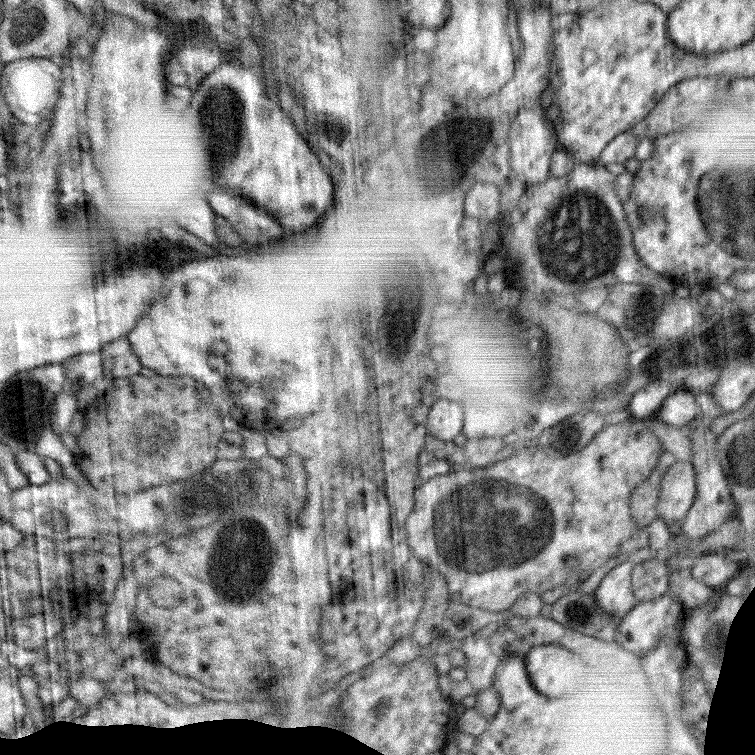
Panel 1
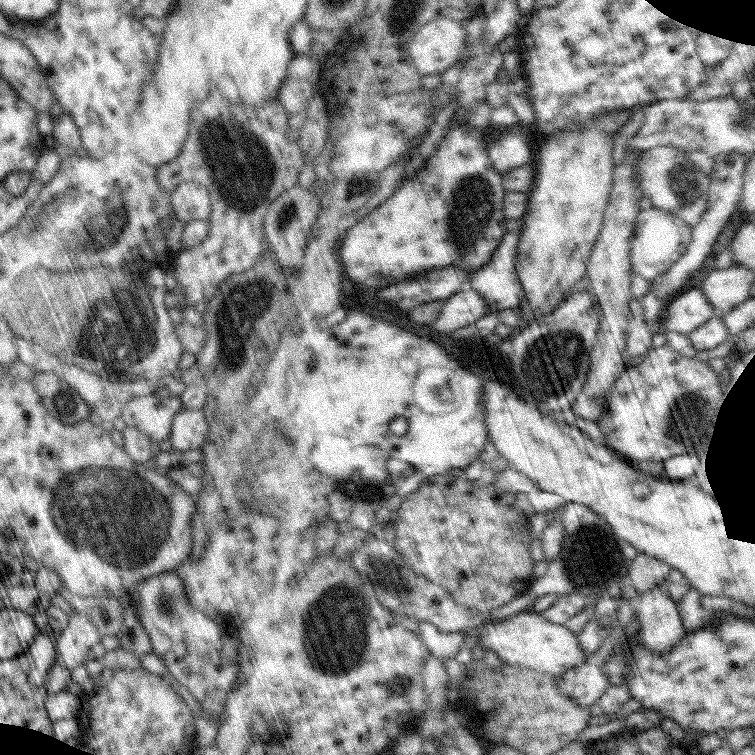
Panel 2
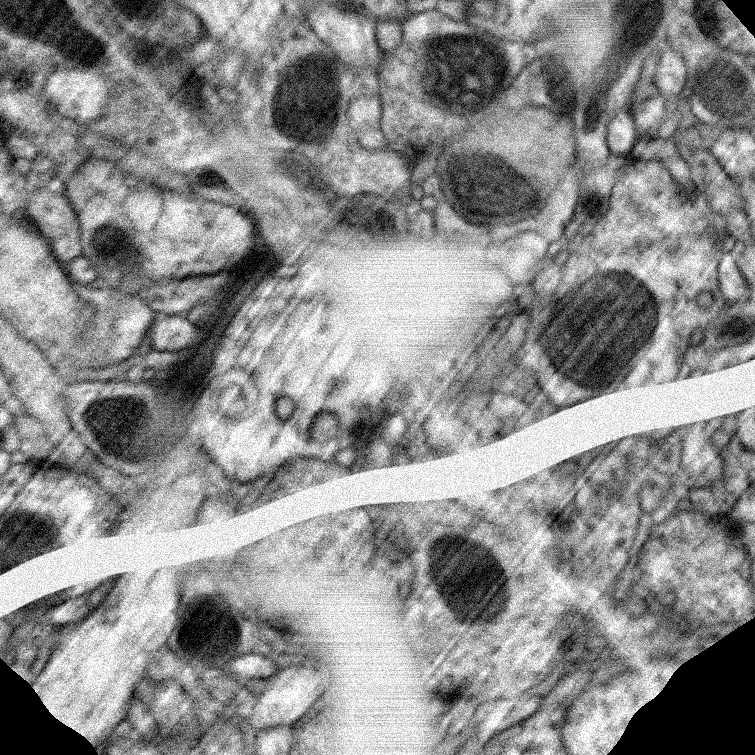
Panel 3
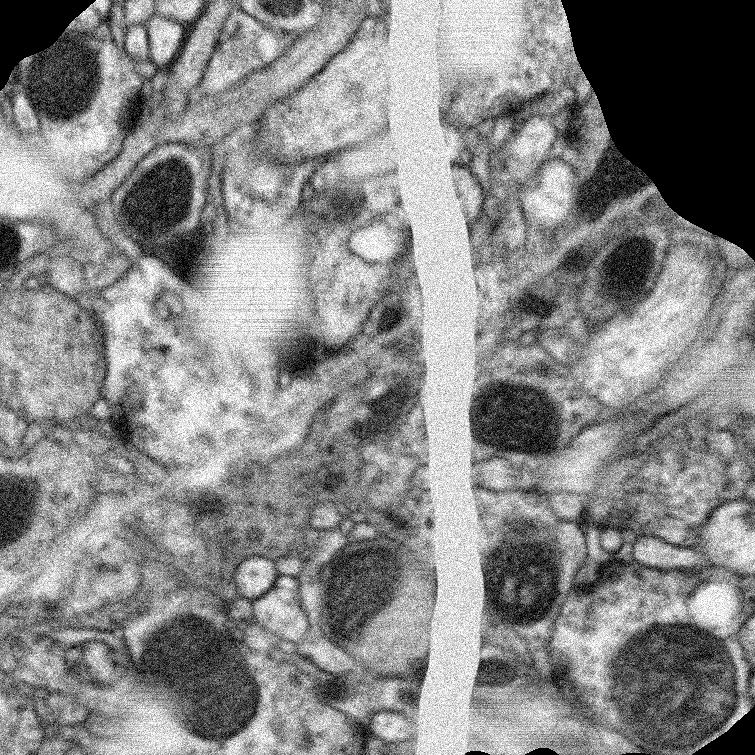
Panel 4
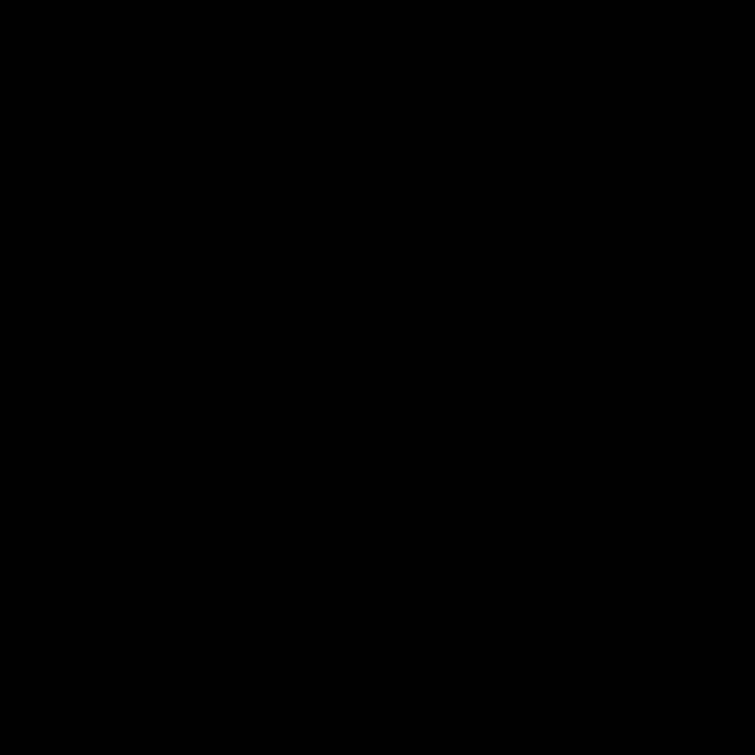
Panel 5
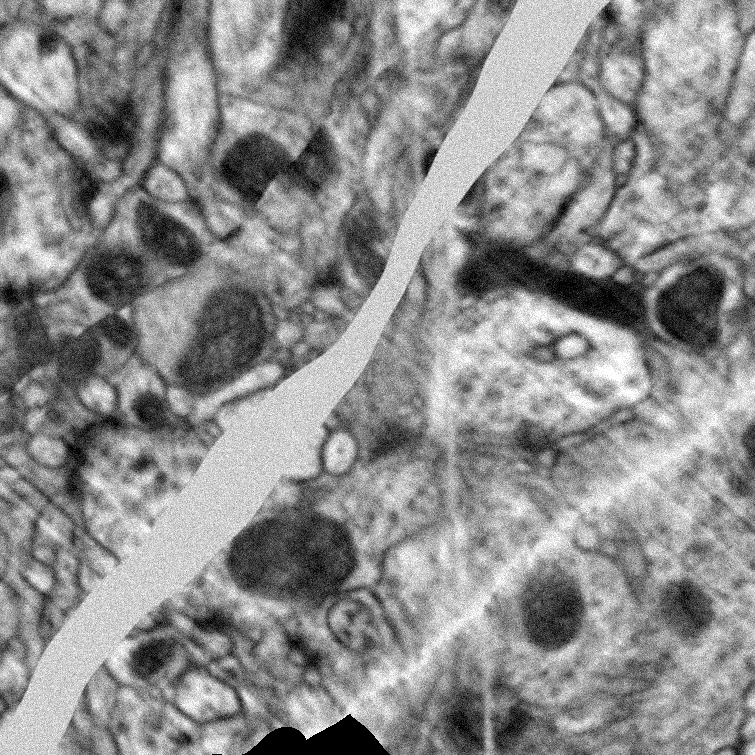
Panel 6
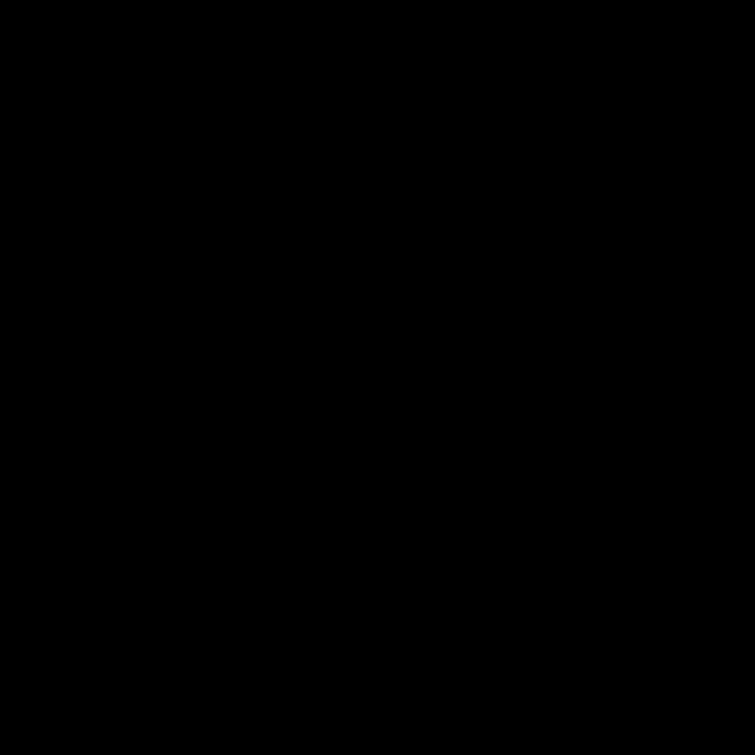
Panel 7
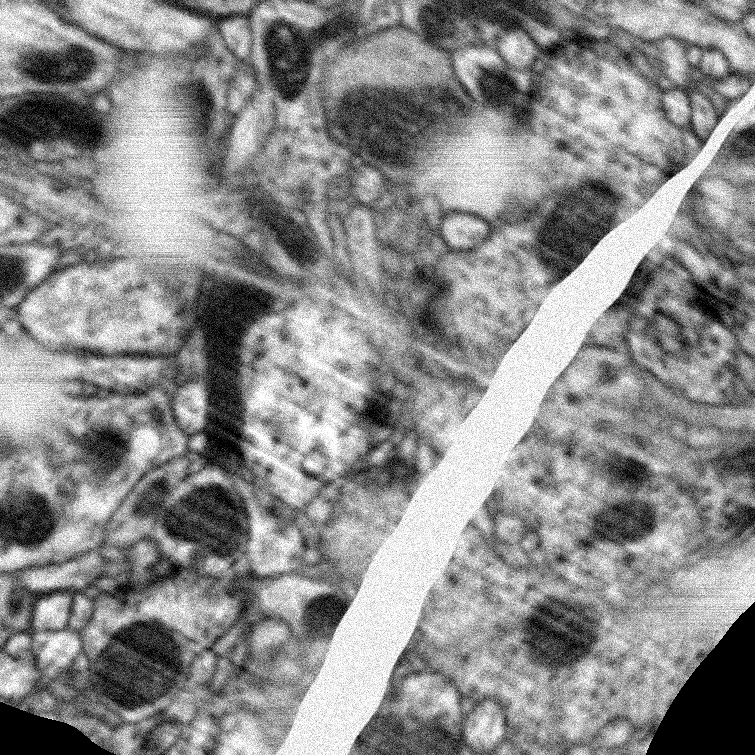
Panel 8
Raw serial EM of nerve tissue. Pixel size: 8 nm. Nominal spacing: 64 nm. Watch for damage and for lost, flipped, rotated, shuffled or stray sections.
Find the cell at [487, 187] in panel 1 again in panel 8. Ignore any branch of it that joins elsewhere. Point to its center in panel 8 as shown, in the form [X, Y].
[241, 87]

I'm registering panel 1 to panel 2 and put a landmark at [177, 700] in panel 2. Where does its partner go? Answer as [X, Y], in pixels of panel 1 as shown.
[370, 680]

